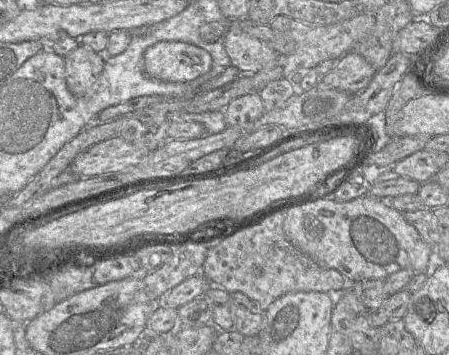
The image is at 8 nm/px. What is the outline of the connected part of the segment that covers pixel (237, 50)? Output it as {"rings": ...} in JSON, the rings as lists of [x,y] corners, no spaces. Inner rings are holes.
{"rings":[[[231,21],[224,48],[231,65],[241,74],[255,74],[267,66],[273,66],[280,55],[261,40],[243,32],[239,21]]]}

